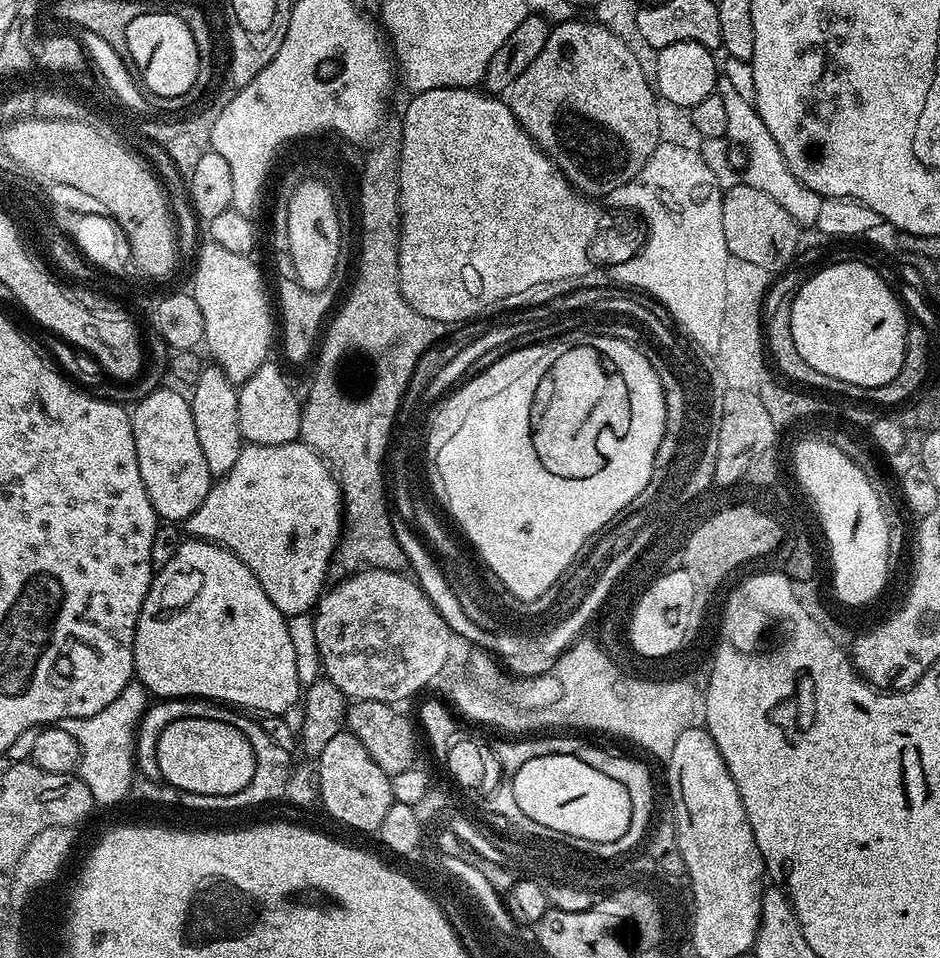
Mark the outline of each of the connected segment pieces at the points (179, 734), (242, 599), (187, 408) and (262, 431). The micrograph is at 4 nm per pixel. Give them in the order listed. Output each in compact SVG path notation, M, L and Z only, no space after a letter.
M182 718L178 722L170 722L166 730L162 730L162 738L158 738L156 766L163 783L176 787L179 792L192 791L194 794L226 795L237 794L254 775L255 754L247 741L246 734L222 720L206 718Z
M185 539L178 546L178 554L174 554L174 558L170 558L170 562L166 562L166 566L162 566L153 575L152 585L142 602L142 610L138 614L138 626L134 630L134 666L136 667L135 679L156 698L174 696L203 698L207 701L223 702L225 705L235 706L240 710L253 708L256 712L269 712L272 716L280 716L287 708L292 708L295 704L297 707L302 696L294 647L290 642L290 630L286 617L280 613L278 606L274 606L274 602L270 602L270 598L266 598L266 590L262 590L262 586L258 582L258 578L254 578L250 566L246 566L230 549L221 548L220 545L207 540Z
M175 387L156 388L148 392L136 405L131 405L134 450L138 450L138 470L150 494L150 506L164 522L187 522L190 514L206 502L214 477L206 466L198 433L194 431L194 414L187 395Z
M275 362L258 366L258 370L254 370L254 374L250 374L245 384L239 385L238 388L238 426L242 430L242 438L249 444L261 444L262 446L282 446L299 441L301 407L301 401L298 396L296 400L287 378L280 373L280 368Z

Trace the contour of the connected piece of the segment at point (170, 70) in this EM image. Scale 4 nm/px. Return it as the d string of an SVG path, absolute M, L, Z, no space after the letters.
M145 10L126 26L126 46L130 46L130 58L134 58L138 70L142 70L142 79L154 94L182 95L194 86L199 74L198 46L194 46L194 34L190 34L190 26L186 26L182 18L167 10Z

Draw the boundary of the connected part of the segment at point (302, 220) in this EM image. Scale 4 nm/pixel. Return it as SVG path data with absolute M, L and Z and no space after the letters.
M307 178L293 190L289 202L288 242L289 256L293 260L295 280L306 290L322 291L336 280L335 263L338 262L342 227L335 206L333 192L320 178Z

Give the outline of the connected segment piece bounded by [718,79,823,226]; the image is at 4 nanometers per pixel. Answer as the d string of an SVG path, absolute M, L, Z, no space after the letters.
M726 79L719 81L718 92L722 102L726 102L727 139L741 144L745 154L748 155L748 165L745 166L744 176L742 176L743 183L762 190L763 194L768 194L800 226L815 225L823 199L814 190L810 190L810 186L798 182L798 178L790 174L786 166L786 158L782 158L782 150L778 150L778 142L770 138L766 130L766 122L762 122L762 118L756 112L756 105L746 102L746 98L742 98L738 90L734 90L734 85Z

